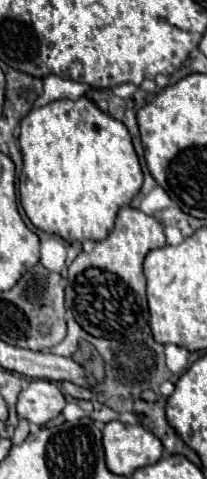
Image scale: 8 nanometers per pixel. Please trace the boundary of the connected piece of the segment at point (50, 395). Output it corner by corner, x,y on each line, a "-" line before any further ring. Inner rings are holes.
34,379
30,385
18,395
16,411
20,417
28,419
30,423
44,425
50,419
58,417
66,405
62,391
56,383
46,379

